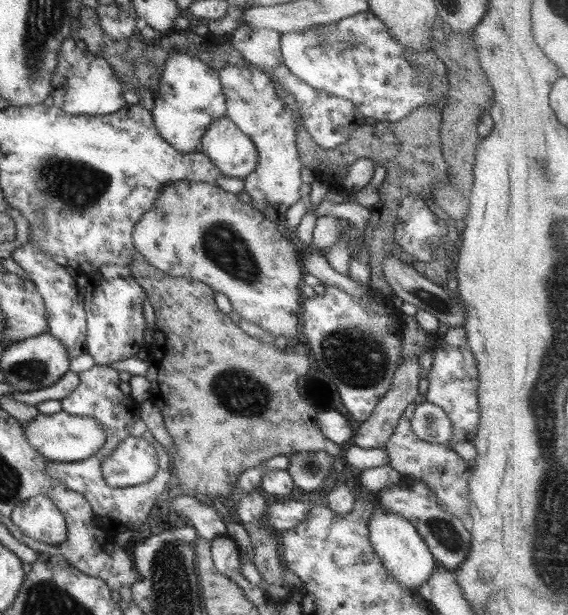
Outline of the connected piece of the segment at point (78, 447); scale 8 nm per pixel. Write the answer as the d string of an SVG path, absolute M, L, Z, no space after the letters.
M63 410L53 415L39 412L33 420L24 423L22 428L32 447L51 461L63 463L83 461L97 454L99 448L103 448L103 444L107 443L107 429L94 418L78 417Z

